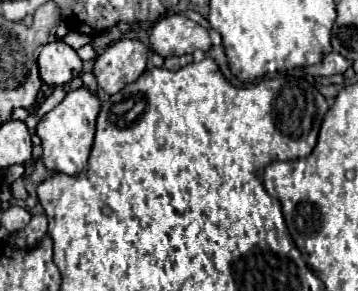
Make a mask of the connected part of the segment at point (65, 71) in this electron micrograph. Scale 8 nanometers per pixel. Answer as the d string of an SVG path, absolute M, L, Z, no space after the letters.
M56 40L42 48L38 56L40 66L40 78L50 86L68 84L74 76L82 72L82 60L76 54L74 48L70 48L66 42Z

